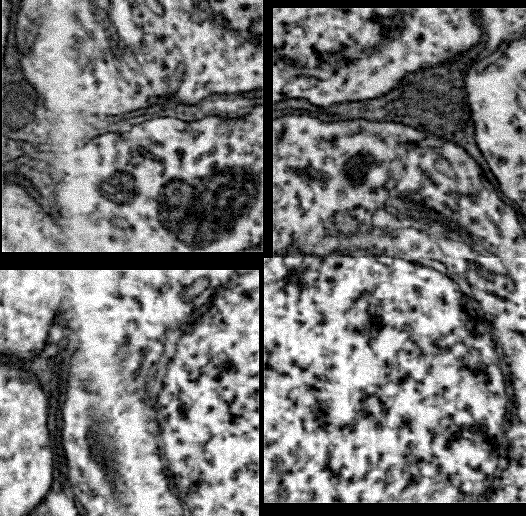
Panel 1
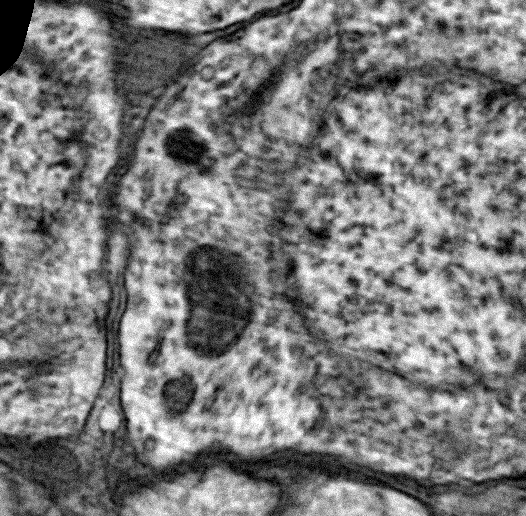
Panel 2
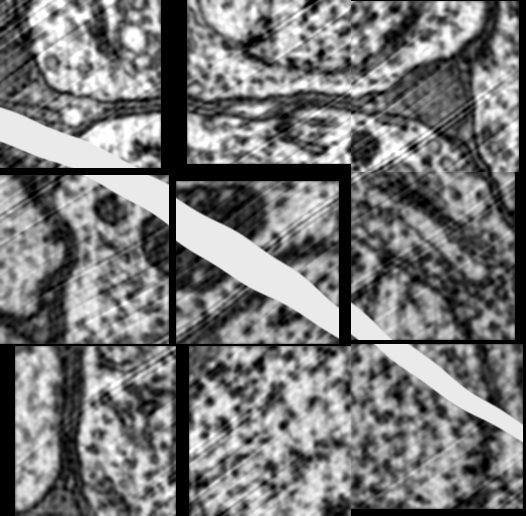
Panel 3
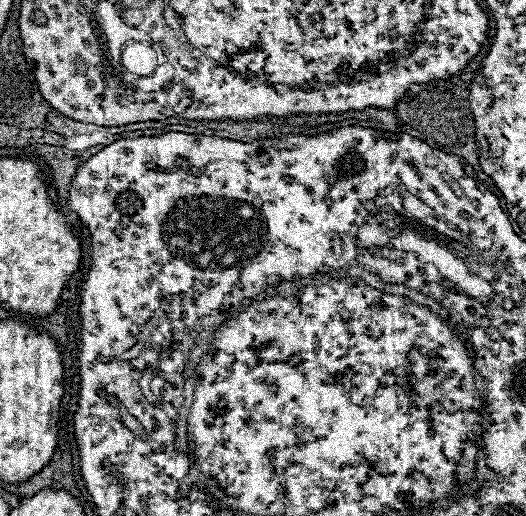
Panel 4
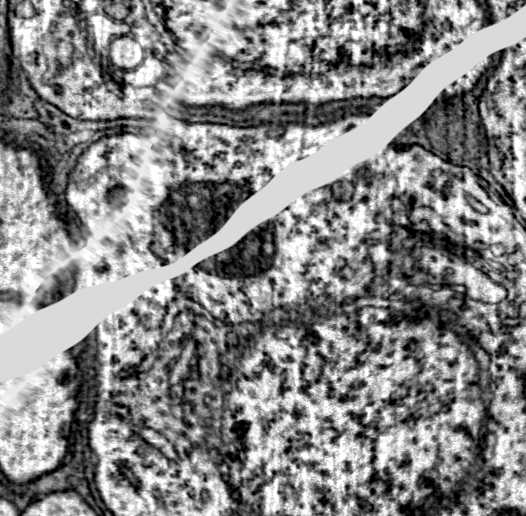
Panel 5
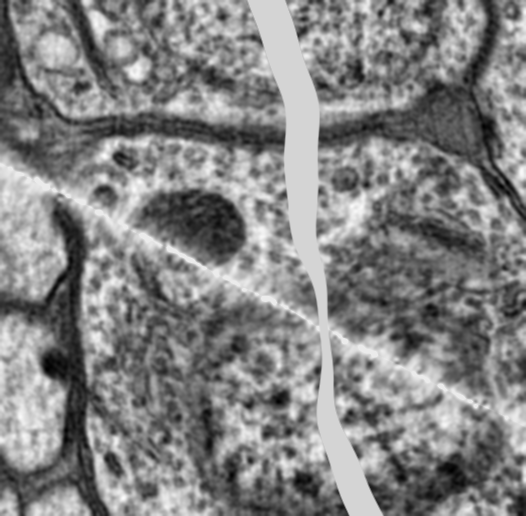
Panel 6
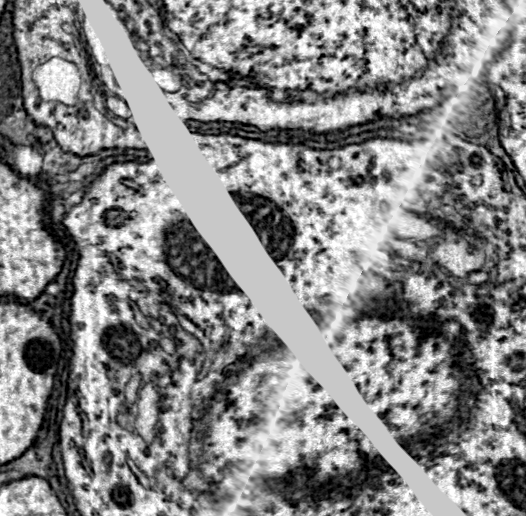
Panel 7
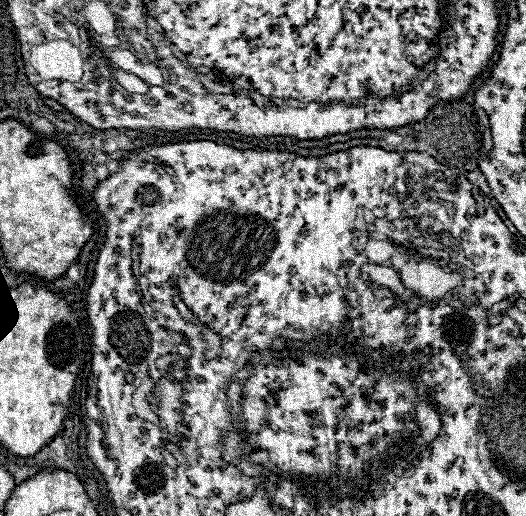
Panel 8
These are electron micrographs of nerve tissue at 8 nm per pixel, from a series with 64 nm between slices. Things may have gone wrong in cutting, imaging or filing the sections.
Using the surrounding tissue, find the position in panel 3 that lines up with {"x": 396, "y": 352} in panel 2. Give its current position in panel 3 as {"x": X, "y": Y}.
{"x": 193, "y": 428}

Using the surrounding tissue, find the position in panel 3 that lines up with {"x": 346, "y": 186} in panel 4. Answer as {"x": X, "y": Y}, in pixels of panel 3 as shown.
{"x": 356, "y": 163}

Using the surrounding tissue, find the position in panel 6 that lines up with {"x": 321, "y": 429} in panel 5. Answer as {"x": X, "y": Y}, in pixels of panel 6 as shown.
{"x": 304, "y": 414}

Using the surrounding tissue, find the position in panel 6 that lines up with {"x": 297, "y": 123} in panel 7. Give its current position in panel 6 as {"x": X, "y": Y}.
{"x": 254, "y": 128}

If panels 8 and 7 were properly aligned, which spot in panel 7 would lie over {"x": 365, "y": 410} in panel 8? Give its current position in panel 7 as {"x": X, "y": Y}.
{"x": 381, "y": 381}

